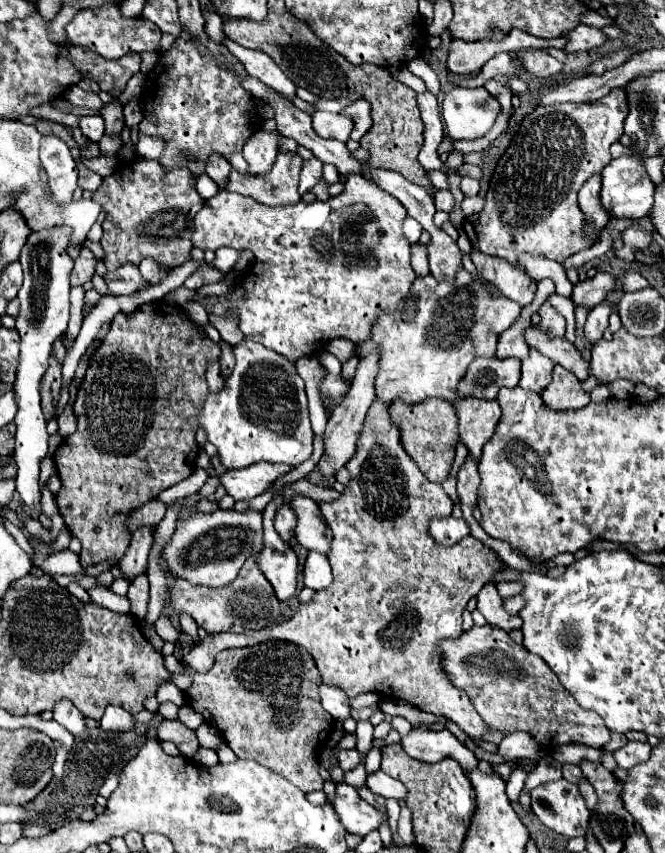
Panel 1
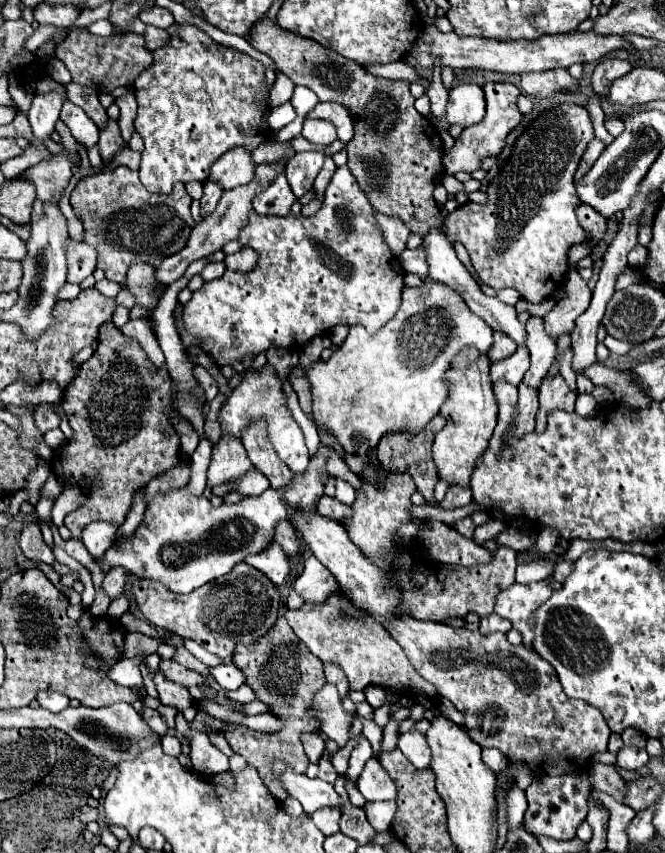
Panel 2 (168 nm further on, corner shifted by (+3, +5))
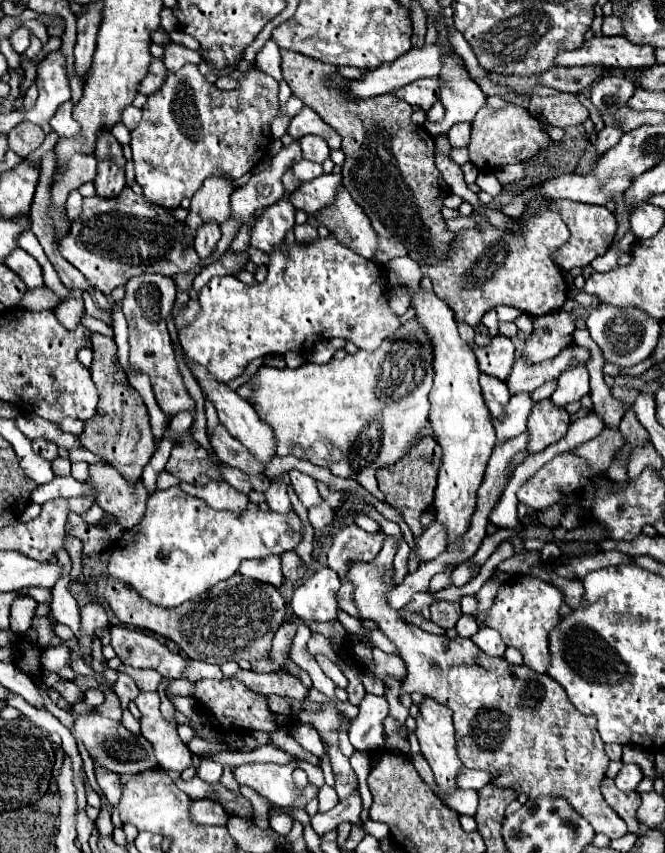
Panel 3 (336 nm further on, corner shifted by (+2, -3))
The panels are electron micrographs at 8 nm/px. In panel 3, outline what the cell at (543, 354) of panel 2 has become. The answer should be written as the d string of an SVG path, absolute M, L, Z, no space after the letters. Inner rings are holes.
M519 392L511 396L509 404L505 406L505 414L501 418L493 418L497 444L527 430L527 418L533 412L533 406L535 404L531 400L531 392Z

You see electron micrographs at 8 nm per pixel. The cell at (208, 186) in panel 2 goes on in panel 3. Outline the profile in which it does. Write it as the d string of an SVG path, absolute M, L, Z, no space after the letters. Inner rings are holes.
M205 222L205 224L201 224L201 226L197 228L195 250L197 250L197 254L199 254L201 260L207 258L207 256L215 250L219 238L221 238L221 230L219 230L217 222Z

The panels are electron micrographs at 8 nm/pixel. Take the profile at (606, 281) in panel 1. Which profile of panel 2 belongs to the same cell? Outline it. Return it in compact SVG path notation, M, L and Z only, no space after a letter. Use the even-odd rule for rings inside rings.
M576 270L568 272L564 288L568 290L568 296L558 300L556 306L546 316L542 316L544 330L554 340L572 332L574 320L588 308L590 298L592 298L588 284L580 278L580 274Z

